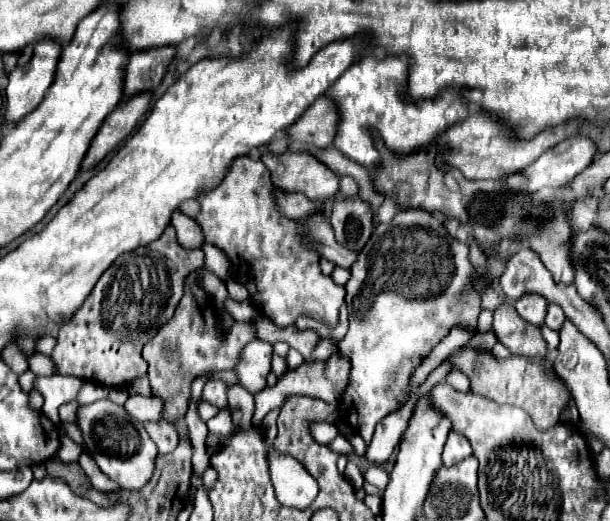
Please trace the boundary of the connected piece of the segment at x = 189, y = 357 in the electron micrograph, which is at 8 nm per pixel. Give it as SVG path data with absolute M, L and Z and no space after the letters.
M192 273L186 279L184 297L178 303L174 317L158 329L156 337L148 341L142 351L142 357L148 363L148 379L152 395L164 401L162 419L172 423L184 417L190 403L192 381L210 369L214 371L232 369L232 365L236 365L240 357L240 349L255 337L256 330L251 322L235 321L226 335L218 333L216 313L212 313L208 305L208 295L202 291L196 273Z

